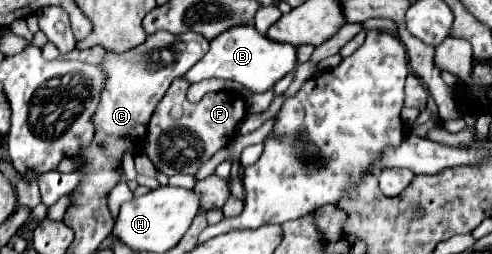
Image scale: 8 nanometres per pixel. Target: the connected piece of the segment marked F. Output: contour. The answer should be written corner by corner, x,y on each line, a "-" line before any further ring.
177,78
155,108
147,126
145,152
155,168
167,176
197,174
201,164
205,164
217,150
227,146
237,136
239,126
247,114
245,98
237,92
205,94
199,102
189,102
189,86
191,84
187,80

